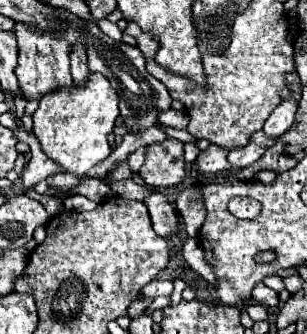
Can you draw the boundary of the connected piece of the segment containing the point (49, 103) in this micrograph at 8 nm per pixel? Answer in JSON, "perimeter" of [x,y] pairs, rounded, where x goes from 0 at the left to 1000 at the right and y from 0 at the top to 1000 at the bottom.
{"perimeter":[[[296,219],[270,260],[186,266],[127,302],[127,326],[107,344],[107,404],[127,416],[147,464],[199,494],[199,518],[153,530],[160,560],[192,572],[192,584],[179,584],[192,602],[225,590],[231,566],[283,536],[277,524],[290,506],[342,482],[368,452],[349,404],[368,392],[375,356],[388,350],[381,308],[388,290],[375,266],[342,231],[329,231],[329,219]]]}

